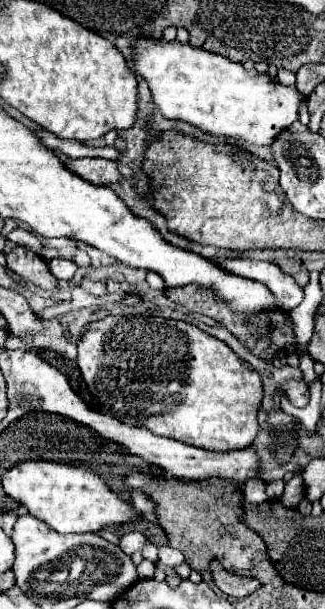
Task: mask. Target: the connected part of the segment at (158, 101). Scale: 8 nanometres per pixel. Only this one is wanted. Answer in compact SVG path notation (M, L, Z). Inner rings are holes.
M149 36L137 38L133 42L133 56L129 60L129 68L135 76L141 76L149 84L153 102L165 118L183 120L207 134L235 138L249 144L261 144L261 146L271 144L273 138L277 138L277 134L283 128L289 128L297 120L299 100L303 98L303 94L297 88L281 86L277 80L273 82L267 74L245 70L241 64L231 62L221 54L195 48L193 44L179 40L165 42L163 38L149 38Z

